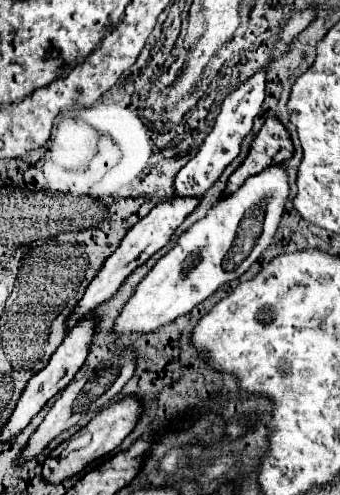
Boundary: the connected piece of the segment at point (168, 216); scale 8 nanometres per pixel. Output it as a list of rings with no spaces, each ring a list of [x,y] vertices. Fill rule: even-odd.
[[[171,197],[169,201],[163,201],[163,203],[155,205],[155,207],[149,211],[149,215],[145,215],[139,223],[135,223],[135,225],[129,229],[129,233],[125,235],[125,239],[121,241],[121,245],[117,247],[117,251],[105,261],[105,265],[101,267],[101,271],[97,273],[97,277],[95,277],[95,279],[91,281],[91,285],[87,287],[83,299],[79,301],[75,313],[69,317],[67,325],[71,327],[73,323],[77,323],[77,321],[83,319],[85,315],[89,315],[89,311],[91,311],[93,307],[97,307],[97,305],[103,303],[105,299],[111,299],[111,297],[117,293],[117,289],[121,287],[121,283],[125,281],[125,277],[127,277],[129,273],[133,273],[135,267],[143,265],[155,251],[159,251],[159,249],[171,239],[173,231],[175,231],[175,229],[183,223],[183,219],[199,205],[199,201],[201,201],[201,197],[191,197],[191,199],[187,199],[187,197]]]

